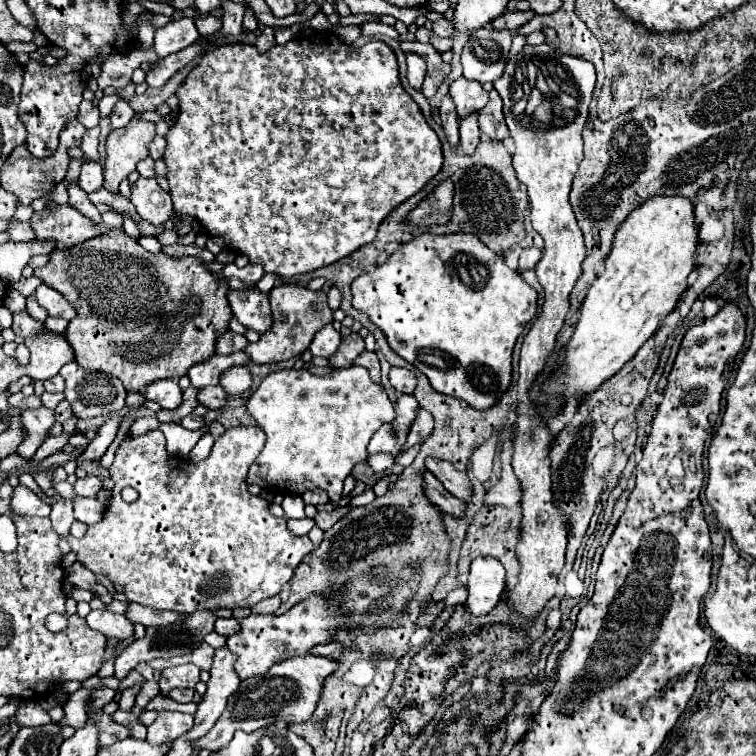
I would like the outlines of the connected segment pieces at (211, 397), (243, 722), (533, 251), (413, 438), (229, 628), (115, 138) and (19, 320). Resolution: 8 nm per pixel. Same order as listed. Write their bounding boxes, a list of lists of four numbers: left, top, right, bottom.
[[198,386,226,410],[198,656,338,752],[518,246,542,270],[406,408,434,448],[214,618,240,638],[104,120,154,194],[12,308,44,338]]

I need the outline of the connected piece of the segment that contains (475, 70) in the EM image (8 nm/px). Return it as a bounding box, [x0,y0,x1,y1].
[460,24,512,84]

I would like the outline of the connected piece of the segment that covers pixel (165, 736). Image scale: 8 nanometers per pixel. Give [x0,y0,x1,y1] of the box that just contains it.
[148,712,194,742]

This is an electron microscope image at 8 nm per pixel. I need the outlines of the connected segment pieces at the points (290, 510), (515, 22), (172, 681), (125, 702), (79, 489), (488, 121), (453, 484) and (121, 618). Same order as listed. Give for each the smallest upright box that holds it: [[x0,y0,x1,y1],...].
[[282,494,304,518],[492,10,534,30],[160,664,201,696],[120,686,142,710],[74,476,98,498],[478,90,510,140],[426,458,472,502],[86,610,134,640]]

